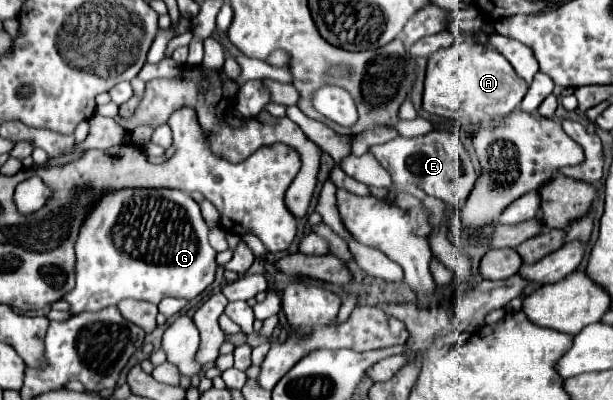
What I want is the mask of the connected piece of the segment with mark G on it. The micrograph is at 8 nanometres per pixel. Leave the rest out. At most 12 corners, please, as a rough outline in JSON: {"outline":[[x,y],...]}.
{"outline":[[110,189],[76,239],[74,313],[192,299],[216,273],[198,203]]}

